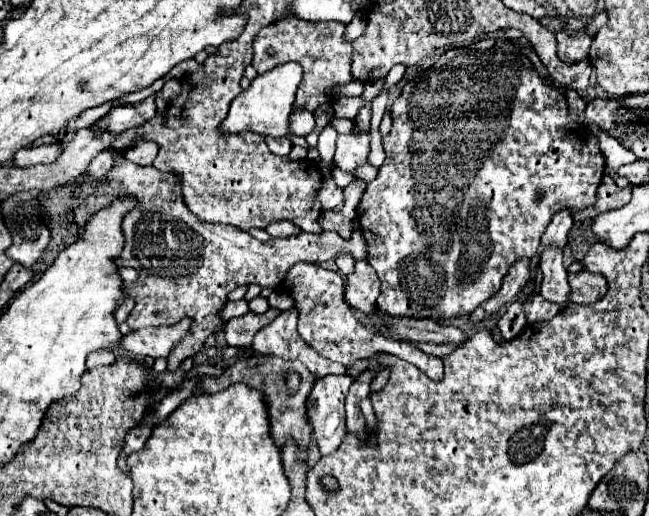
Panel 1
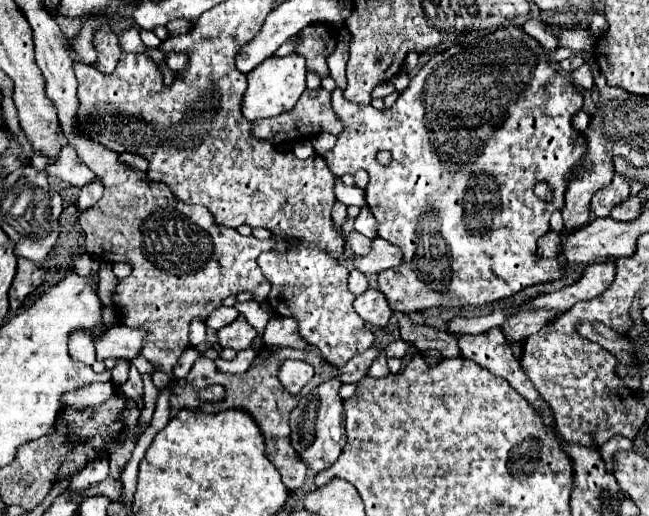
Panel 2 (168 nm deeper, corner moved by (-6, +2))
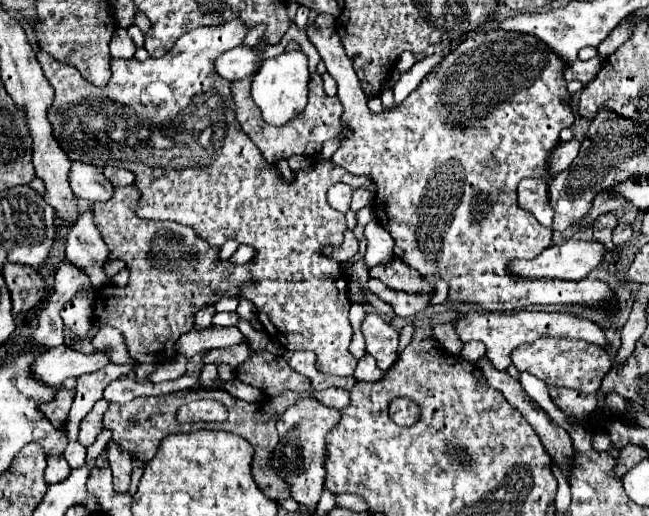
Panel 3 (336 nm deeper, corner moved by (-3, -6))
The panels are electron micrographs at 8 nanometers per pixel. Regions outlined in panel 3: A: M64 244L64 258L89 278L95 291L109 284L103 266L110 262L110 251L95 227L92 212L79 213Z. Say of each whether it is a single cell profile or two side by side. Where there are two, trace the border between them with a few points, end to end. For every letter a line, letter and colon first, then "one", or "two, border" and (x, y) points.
A: one

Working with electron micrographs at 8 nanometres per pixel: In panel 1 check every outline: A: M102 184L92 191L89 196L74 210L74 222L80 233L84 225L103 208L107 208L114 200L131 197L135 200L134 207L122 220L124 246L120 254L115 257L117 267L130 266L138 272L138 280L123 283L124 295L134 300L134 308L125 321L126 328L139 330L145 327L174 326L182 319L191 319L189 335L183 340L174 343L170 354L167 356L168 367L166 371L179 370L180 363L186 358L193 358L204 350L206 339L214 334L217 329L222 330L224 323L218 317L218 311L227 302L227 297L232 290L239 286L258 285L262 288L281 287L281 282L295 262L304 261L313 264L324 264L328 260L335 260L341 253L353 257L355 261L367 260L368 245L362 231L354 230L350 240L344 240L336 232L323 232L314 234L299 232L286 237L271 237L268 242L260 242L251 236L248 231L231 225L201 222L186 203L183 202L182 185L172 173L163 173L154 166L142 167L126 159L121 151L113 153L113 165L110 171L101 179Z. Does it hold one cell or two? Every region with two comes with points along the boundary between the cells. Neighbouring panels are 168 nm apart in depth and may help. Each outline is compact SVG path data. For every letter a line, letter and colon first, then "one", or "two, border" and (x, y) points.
A: one

